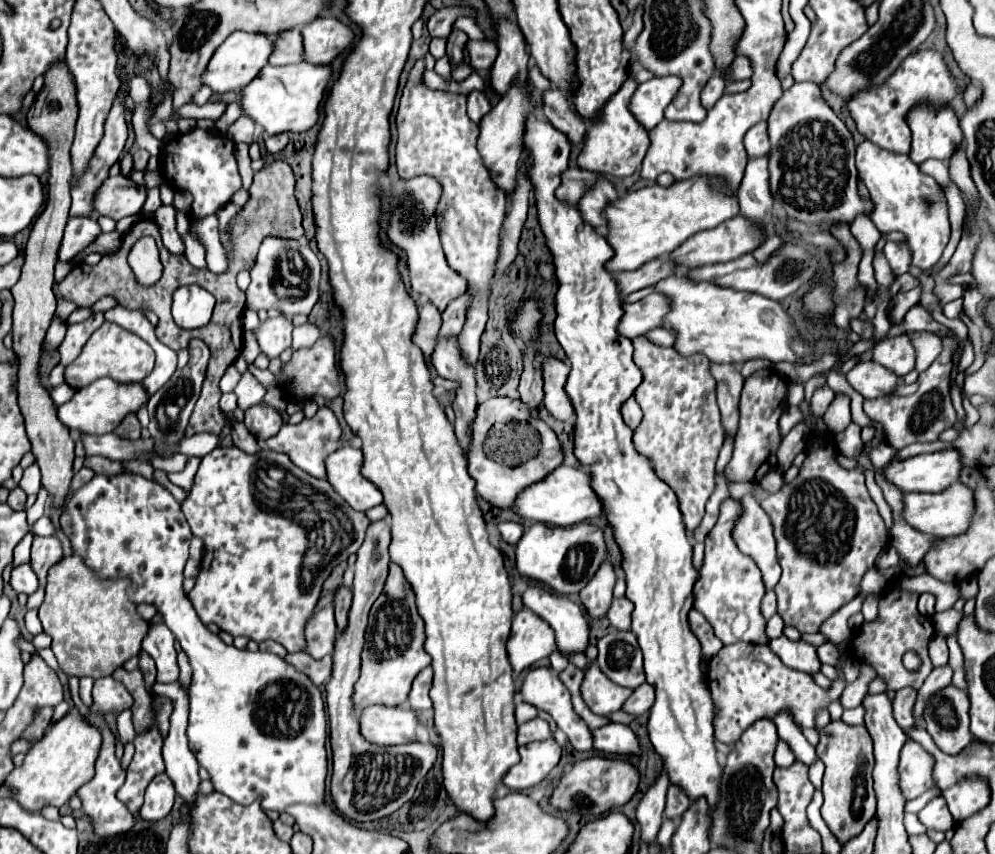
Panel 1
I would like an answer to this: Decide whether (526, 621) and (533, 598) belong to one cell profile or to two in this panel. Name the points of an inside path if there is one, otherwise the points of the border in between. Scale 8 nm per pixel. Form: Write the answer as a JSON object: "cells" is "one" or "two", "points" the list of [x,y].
{"cells":"two","points":[[526,608],[530,611],[533,611],[540,619],[543,619],[550,626],[552,633],[555,633],[555,644],[558,648],[558,651]]}

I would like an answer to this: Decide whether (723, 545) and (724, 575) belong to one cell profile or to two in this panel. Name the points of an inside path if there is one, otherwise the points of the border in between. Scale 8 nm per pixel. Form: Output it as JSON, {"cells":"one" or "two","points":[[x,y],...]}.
{"cells":"one","points":[[722,561]]}

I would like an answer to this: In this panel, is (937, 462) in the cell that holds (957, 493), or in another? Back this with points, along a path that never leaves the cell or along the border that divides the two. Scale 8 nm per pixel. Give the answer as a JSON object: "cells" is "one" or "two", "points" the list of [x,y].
{"cells":"two","points":[[904,493],[935,493],[936,491],[944,490],[944,487],[947,487],[948,485],[951,485],[952,483],[959,481]]}

